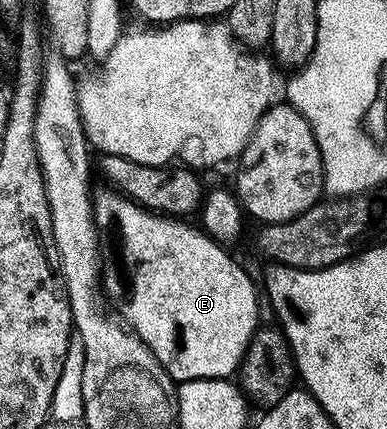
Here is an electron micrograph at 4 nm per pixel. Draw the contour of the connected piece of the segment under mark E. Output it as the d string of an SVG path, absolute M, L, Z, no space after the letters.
M114 194L111 200L106 196L99 200L97 197L96 204L99 209L110 204L106 220L118 235L114 272L120 279L126 280L125 323L129 331L143 341L171 381L233 377L260 324L258 296L254 293L254 284L250 281L249 274L226 253L229 251L225 247L215 243L201 227L194 225L193 228L192 225L185 224L182 221L185 219L155 214L121 194Z

